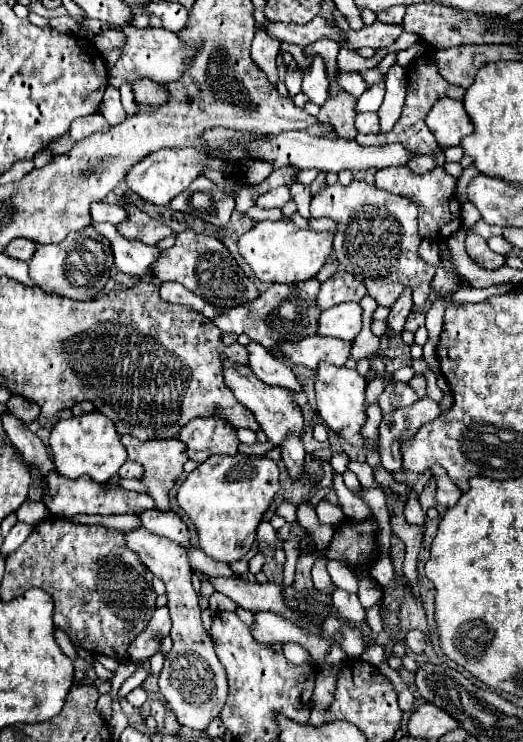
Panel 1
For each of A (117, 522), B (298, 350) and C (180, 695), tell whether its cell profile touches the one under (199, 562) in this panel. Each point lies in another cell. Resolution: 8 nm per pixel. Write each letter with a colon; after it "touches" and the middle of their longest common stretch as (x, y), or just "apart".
A: apart
B: apart
C: touches (188, 561)

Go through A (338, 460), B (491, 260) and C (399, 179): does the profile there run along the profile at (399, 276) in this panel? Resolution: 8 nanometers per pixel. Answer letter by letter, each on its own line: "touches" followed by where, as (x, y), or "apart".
A: apart
B: apart
C: touches (410, 199)

